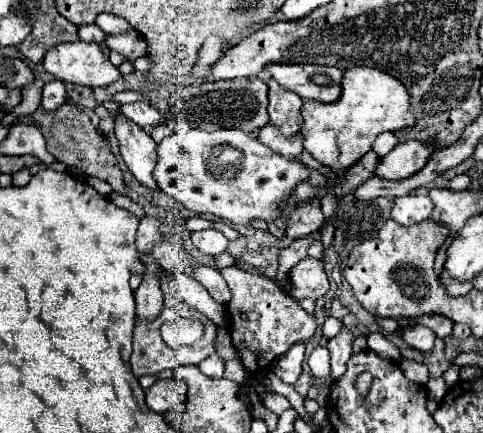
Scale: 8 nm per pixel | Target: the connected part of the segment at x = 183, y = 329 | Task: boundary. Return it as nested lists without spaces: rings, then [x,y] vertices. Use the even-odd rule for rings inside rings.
[[[178,317],[171,322],[171,326],[161,326],[162,339],[173,349],[181,345],[190,345],[201,338],[204,333],[204,326],[199,320]]]

